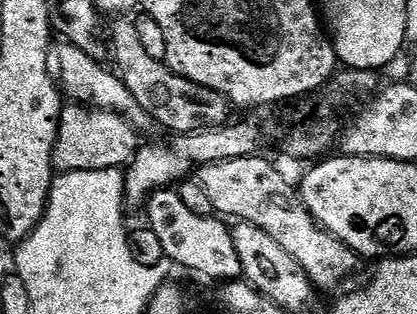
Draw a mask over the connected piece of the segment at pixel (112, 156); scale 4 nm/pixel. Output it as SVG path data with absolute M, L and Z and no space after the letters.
M76 102L70 103L61 109L57 141L53 147L53 167L58 173L124 169L137 153L137 136L138 129L118 112L103 112Z

